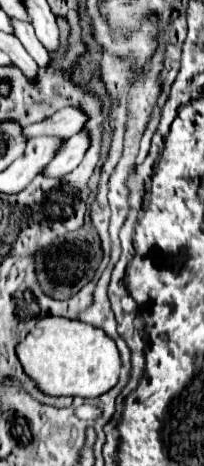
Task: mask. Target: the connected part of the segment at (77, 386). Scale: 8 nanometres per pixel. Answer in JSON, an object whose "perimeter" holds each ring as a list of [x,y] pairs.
{"perimeter":[[[55,316],[41,318],[27,338],[17,346],[17,356],[23,364],[23,370],[45,394],[51,396],[97,398],[119,382],[121,356],[115,340],[103,330],[81,320]]]}

